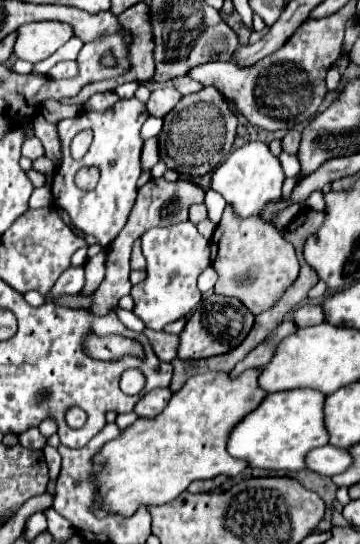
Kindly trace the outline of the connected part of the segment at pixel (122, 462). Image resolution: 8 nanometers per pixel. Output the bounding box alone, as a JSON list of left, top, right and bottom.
[92,368,264,518]

